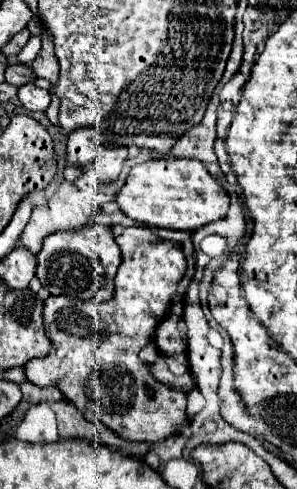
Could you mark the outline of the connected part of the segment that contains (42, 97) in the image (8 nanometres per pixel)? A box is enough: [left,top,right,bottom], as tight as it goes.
[17,84,51,112]

